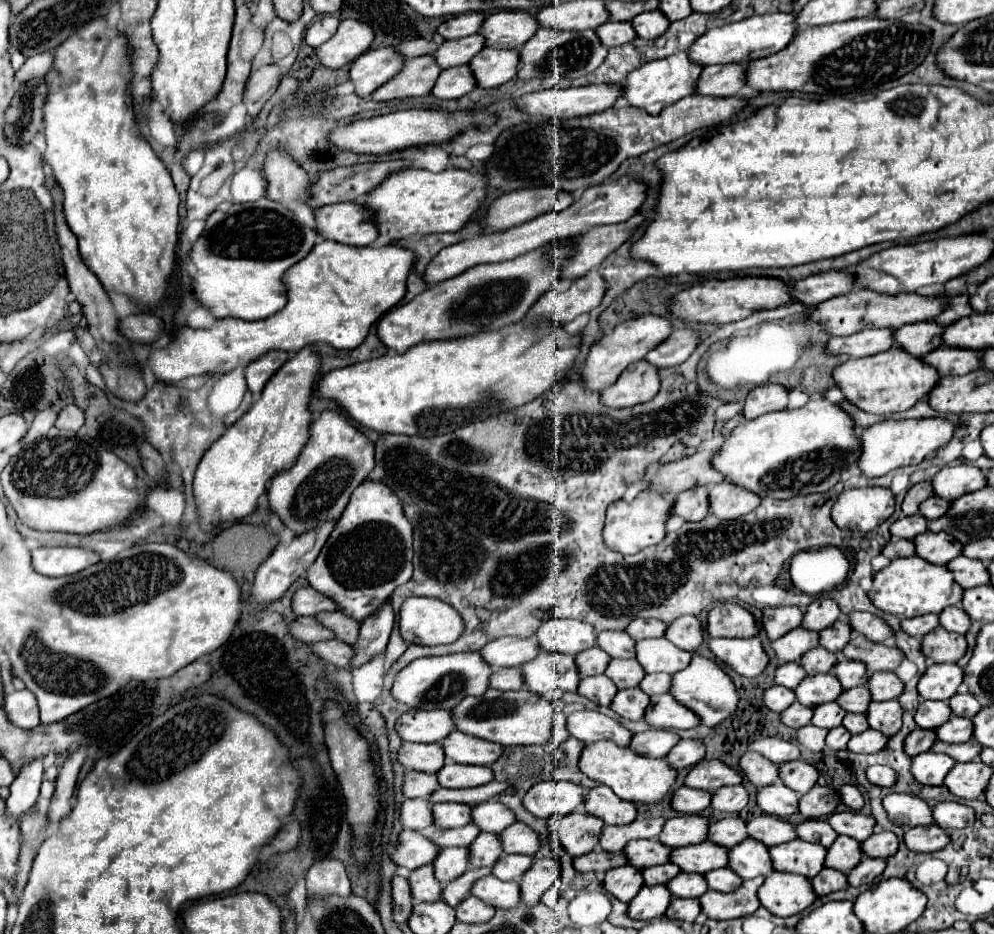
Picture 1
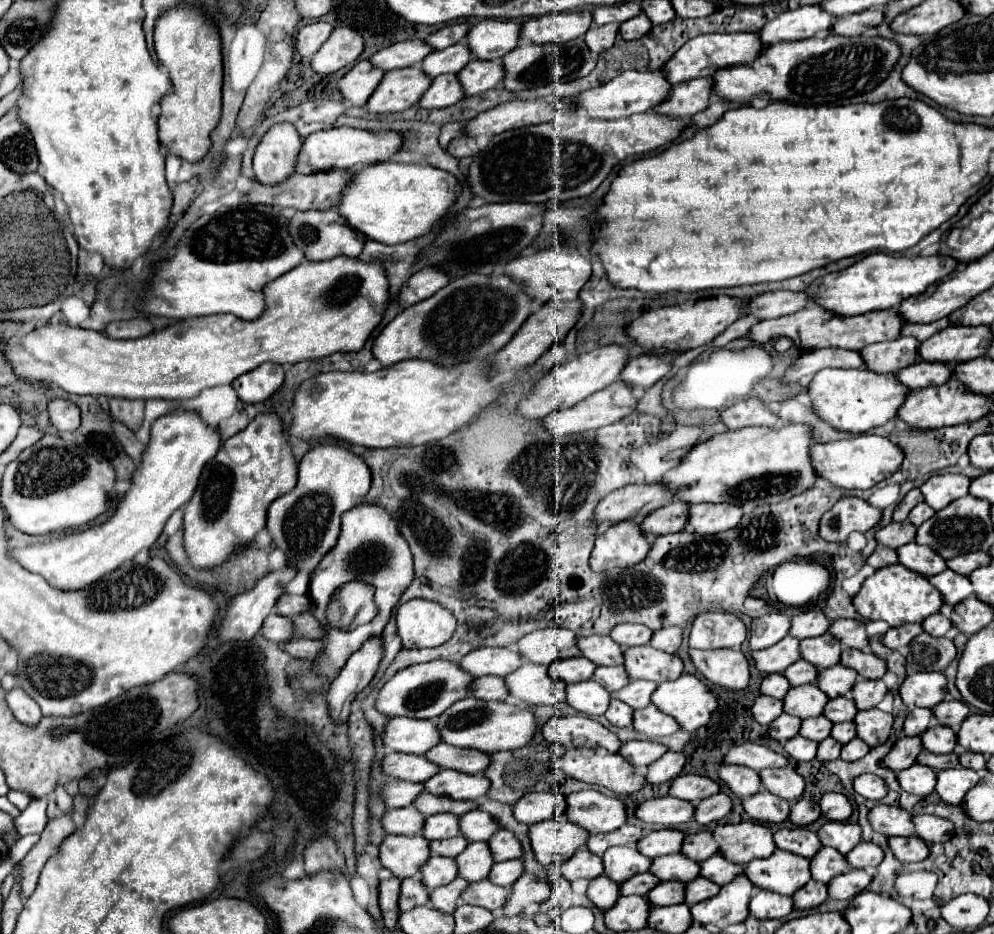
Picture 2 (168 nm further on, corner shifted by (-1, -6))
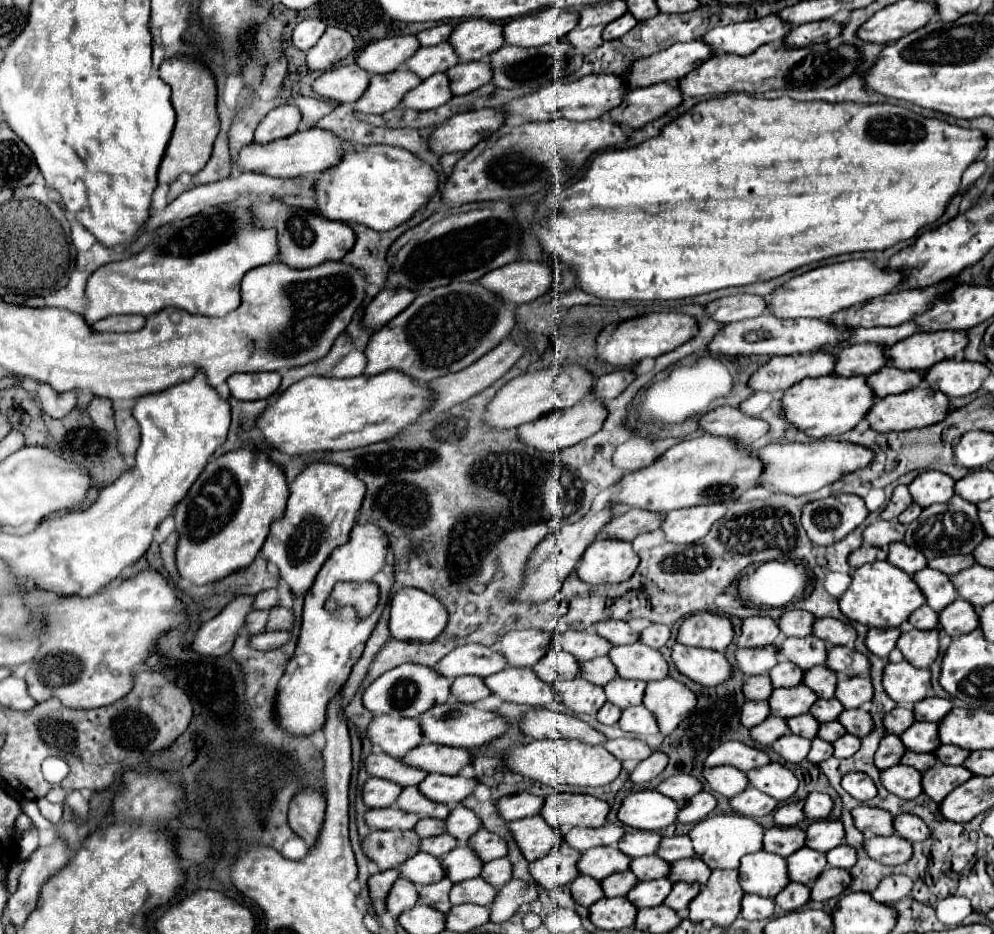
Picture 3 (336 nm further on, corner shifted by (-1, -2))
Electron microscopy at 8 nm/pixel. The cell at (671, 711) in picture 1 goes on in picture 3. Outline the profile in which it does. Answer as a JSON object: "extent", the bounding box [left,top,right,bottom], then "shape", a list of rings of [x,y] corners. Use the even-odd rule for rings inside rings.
{"extent":[618,704,658,734],"shape":[[[644,704],[622,710],[622,718],[618,726],[634,734],[658,734],[658,724],[654,722],[652,712]]]}

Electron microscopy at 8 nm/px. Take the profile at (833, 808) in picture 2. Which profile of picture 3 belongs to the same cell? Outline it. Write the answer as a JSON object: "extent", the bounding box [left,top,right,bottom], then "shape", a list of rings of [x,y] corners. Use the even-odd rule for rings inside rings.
{"extent":[804,792,834,820],"shape":[[[812,792],[808,794],[806,798],[806,806],[804,806],[804,812],[806,812],[806,818],[816,818],[816,820],[822,820],[822,818],[828,818],[830,812],[834,808],[834,802],[828,794],[822,794],[822,792]]]}

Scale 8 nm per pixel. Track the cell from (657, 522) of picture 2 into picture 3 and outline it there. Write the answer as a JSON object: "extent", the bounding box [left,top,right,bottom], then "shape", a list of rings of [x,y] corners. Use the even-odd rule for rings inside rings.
{"extent":[604,508,664,540],"shape":[[[632,508],[622,516],[616,516],[610,524],[606,524],[604,532],[608,538],[618,540],[634,540],[642,532],[652,532],[662,526],[664,516],[654,512],[642,512],[642,508]]]}

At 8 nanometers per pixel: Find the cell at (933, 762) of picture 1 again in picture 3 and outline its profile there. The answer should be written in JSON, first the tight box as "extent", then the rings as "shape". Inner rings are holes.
{"extent":[882,764,922,800],"shape":[[[898,764],[882,772],[882,784],[896,796],[912,800],[922,792],[922,774],[916,768]]]}

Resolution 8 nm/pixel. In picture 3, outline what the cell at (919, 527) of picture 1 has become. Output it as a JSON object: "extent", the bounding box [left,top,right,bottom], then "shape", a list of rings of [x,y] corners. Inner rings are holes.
{"extent":[862,520,906,548],"shape":[[[876,520],[872,526],[864,530],[862,538],[872,546],[886,548],[892,542],[904,540],[904,534],[906,534],[906,526],[900,524],[898,520]]]}

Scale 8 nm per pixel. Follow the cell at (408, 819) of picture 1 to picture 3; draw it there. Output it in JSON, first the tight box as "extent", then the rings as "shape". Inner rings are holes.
{"extent":[366,806,418,830],"shape":[[[396,806],[374,808],[366,812],[366,824],[372,830],[412,830],[418,820],[418,816],[398,810]]]}

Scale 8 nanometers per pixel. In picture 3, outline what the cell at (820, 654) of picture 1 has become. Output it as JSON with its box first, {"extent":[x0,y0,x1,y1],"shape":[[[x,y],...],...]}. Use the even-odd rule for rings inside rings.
{"extent":[770,660,802,688],"shape":[[[780,660],[772,670],[770,670],[770,678],[774,688],[782,688],[782,686],[796,686],[802,682],[802,668],[798,668],[796,664],[790,664],[788,660]]]}

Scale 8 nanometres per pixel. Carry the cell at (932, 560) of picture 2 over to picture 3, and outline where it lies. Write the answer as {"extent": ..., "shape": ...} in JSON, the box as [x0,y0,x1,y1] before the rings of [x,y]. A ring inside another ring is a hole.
{"extent":[888,542,928,574],"shape":[[[894,542],[888,546],[888,562],[902,568],[908,574],[914,574],[928,566],[926,556],[922,556],[922,552],[918,552],[916,548],[910,548],[904,542]]]}

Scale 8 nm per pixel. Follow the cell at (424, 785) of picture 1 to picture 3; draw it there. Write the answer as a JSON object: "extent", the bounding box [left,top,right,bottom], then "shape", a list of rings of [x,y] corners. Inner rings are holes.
{"extent":[362,778,402,808],"shape":[[[368,778],[362,790],[362,798],[368,808],[388,808],[396,802],[400,792],[402,792],[400,784],[382,778]]]}

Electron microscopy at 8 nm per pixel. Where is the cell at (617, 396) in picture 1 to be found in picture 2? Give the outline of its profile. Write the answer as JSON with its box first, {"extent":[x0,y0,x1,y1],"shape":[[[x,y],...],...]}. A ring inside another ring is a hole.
{"extent":[540,384,636,438],"shape":[[[610,384],[608,388],[588,396],[586,400],[582,400],[580,404],[574,404],[572,408],[566,408],[566,410],[558,410],[558,412],[552,412],[548,414],[544,420],[540,420],[542,428],[552,436],[552,438],[564,438],[564,436],[572,436],[572,434],[582,434],[582,432],[588,432],[588,430],[598,430],[602,426],[608,426],[608,424],[614,424],[616,420],[628,416],[636,406],[636,398],[634,398],[634,392],[630,392],[630,388],[626,388],[624,384]]]}

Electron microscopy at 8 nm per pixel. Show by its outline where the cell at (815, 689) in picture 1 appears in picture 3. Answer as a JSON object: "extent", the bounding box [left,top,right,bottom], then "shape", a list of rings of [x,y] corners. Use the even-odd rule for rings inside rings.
{"extent":[768,684,818,718],"shape":[[[798,684],[790,688],[776,688],[768,698],[768,704],[772,716],[792,718],[798,714],[790,714],[790,712],[802,712],[802,714],[810,712],[814,700],[818,700],[818,696],[814,696],[814,692],[810,692],[810,688],[806,688],[804,684]]]}

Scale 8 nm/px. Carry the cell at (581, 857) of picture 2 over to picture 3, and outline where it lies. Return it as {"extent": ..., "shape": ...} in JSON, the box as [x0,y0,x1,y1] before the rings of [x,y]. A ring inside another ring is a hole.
{"extent":[530,842,582,890],"shape":[[[560,842],[544,858],[530,864],[530,874],[546,890],[556,890],[558,886],[570,884],[576,876],[580,876],[578,872],[580,856],[582,852],[578,854],[566,842]]]}

